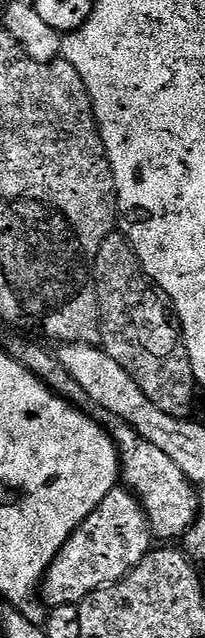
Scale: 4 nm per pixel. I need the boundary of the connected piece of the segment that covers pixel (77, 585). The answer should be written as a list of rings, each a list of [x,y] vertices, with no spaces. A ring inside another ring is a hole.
[[[118,486],[87,514],[87,518],[67,538],[45,571],[39,589],[39,599],[46,609],[78,605],[106,584],[123,579],[151,551],[149,520],[136,496],[124,486]]]

